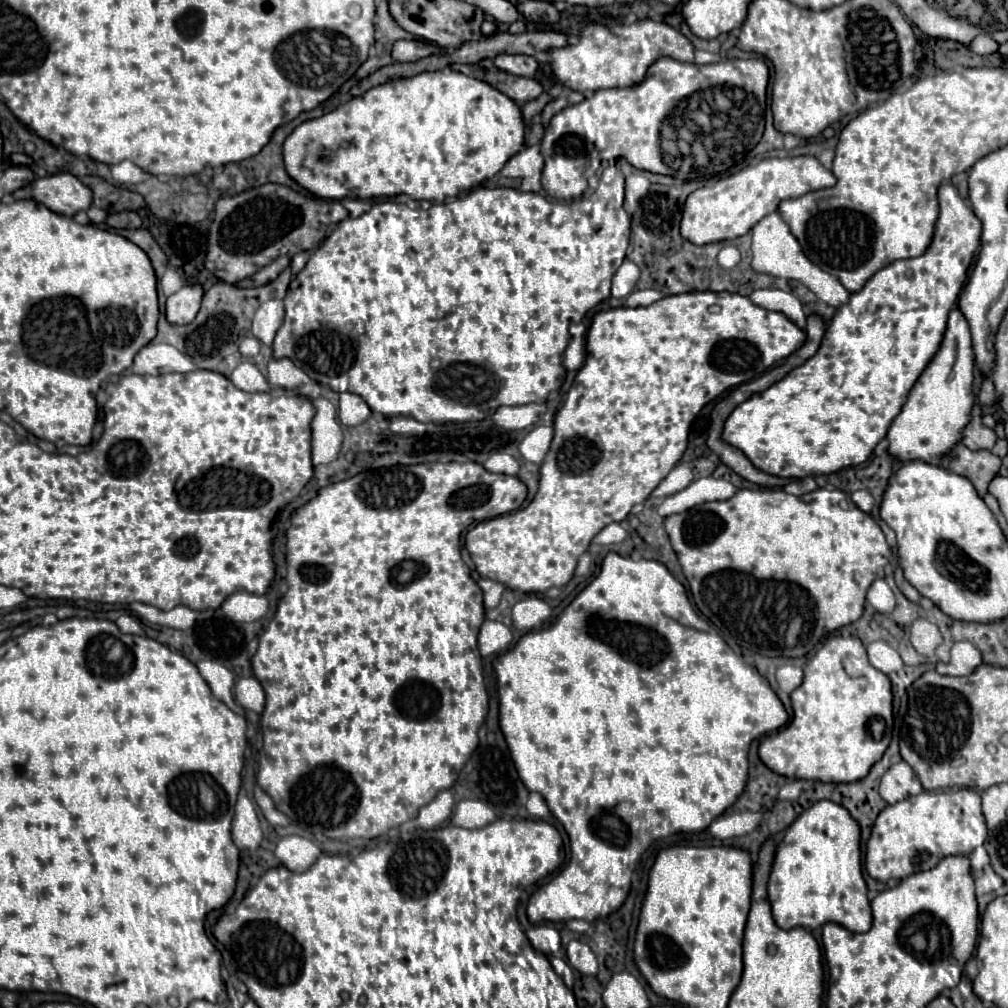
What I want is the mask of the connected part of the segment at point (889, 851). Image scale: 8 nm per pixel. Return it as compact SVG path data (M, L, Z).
M947 789L947 791L931 791L931 793L923 791L921 795L903 799L895 805L887 805L879 813L873 825L871 839L867 843L865 867L873 879L883 883L887 883L889 879L905 879L913 873L935 867L943 857L969 855L975 847L983 845L985 837L987 837L987 825L981 813L981 797L975 789Z

